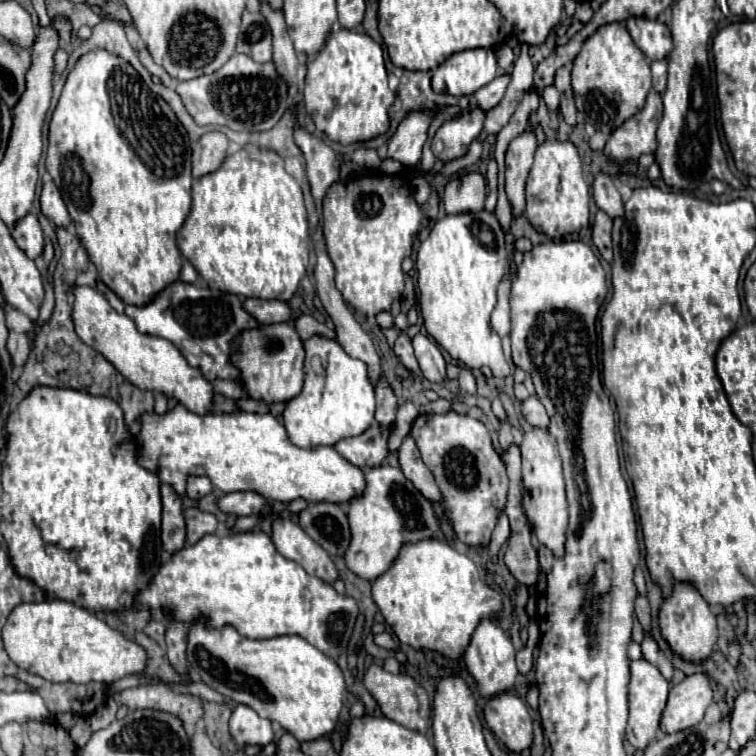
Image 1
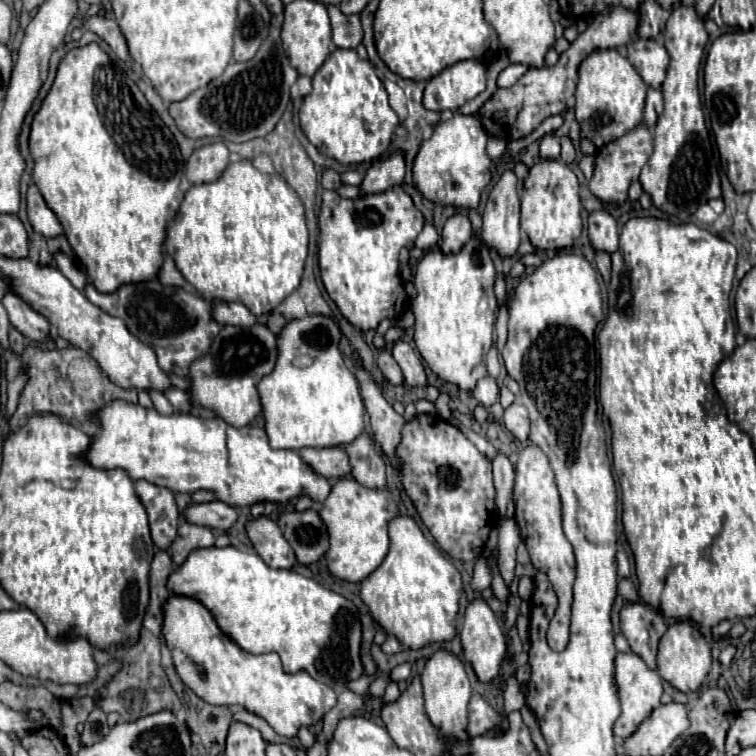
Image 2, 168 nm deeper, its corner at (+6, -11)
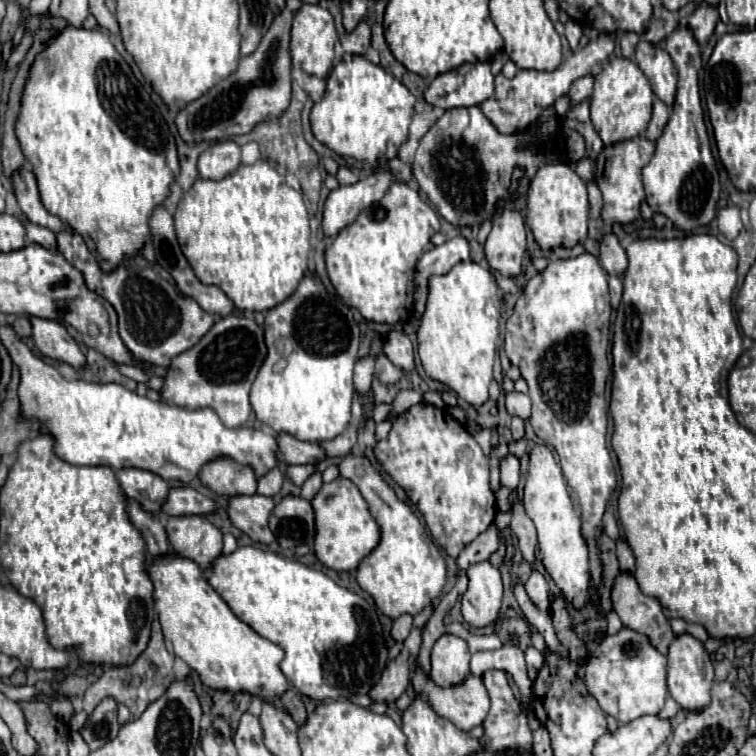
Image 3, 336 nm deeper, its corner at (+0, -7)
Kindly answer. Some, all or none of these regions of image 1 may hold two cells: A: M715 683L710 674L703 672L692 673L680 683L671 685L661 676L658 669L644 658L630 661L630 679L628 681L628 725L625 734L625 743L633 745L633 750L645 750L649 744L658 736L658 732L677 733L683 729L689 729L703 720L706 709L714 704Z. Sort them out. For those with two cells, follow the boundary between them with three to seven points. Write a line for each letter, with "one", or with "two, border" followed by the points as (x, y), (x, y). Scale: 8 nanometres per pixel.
A: two, border (671, 685), (667, 693), (666, 705), (662, 711), (659, 728), (661, 730)

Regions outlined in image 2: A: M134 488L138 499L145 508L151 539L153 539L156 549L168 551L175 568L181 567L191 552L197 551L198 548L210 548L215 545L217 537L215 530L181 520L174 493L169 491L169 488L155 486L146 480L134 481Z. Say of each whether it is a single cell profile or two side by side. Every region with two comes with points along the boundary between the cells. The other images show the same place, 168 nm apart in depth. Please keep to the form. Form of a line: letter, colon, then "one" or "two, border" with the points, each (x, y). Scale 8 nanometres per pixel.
A: two, border (181, 520), (176, 527), (176, 534), (169, 544), (168, 550)

